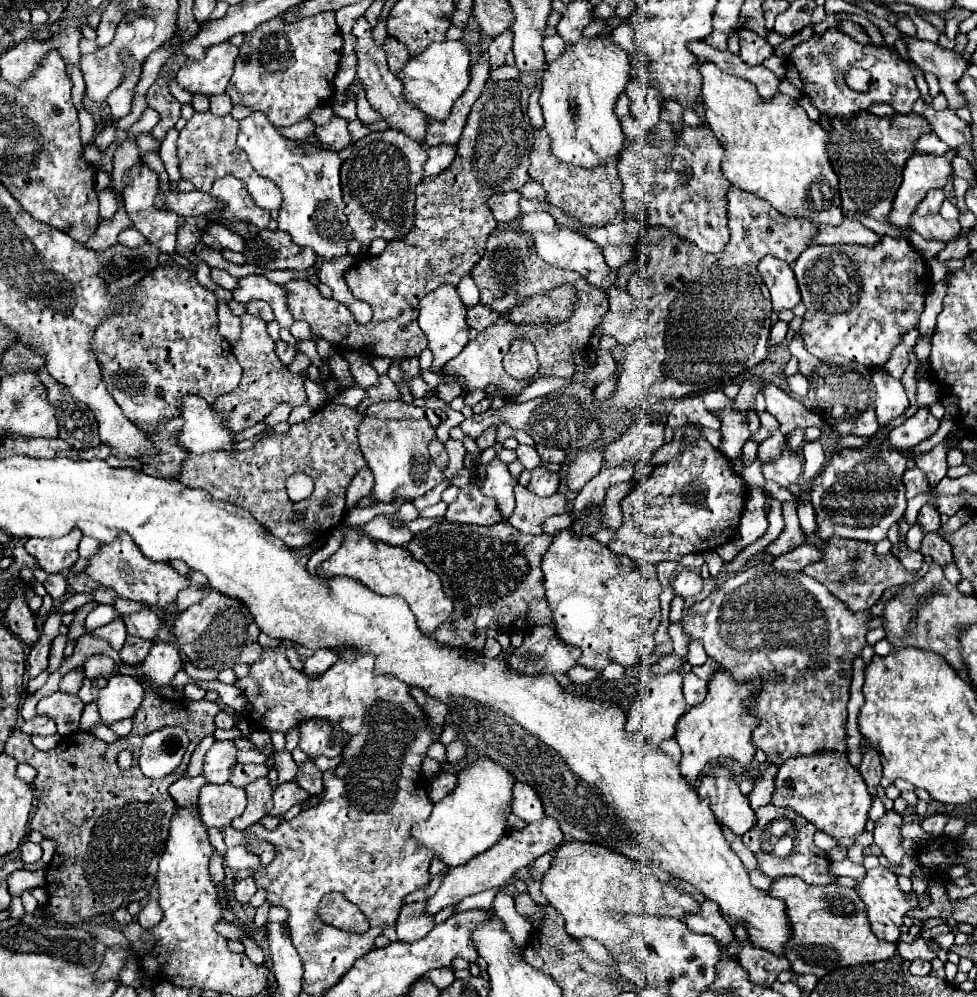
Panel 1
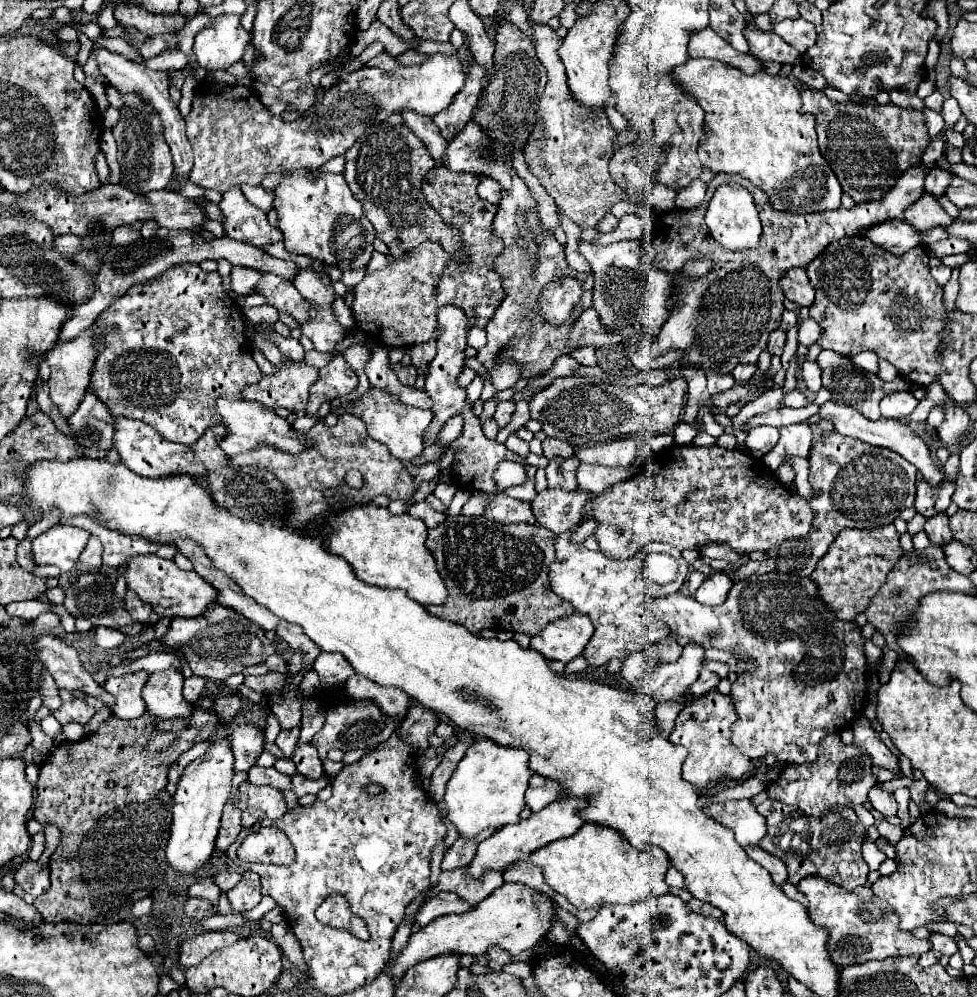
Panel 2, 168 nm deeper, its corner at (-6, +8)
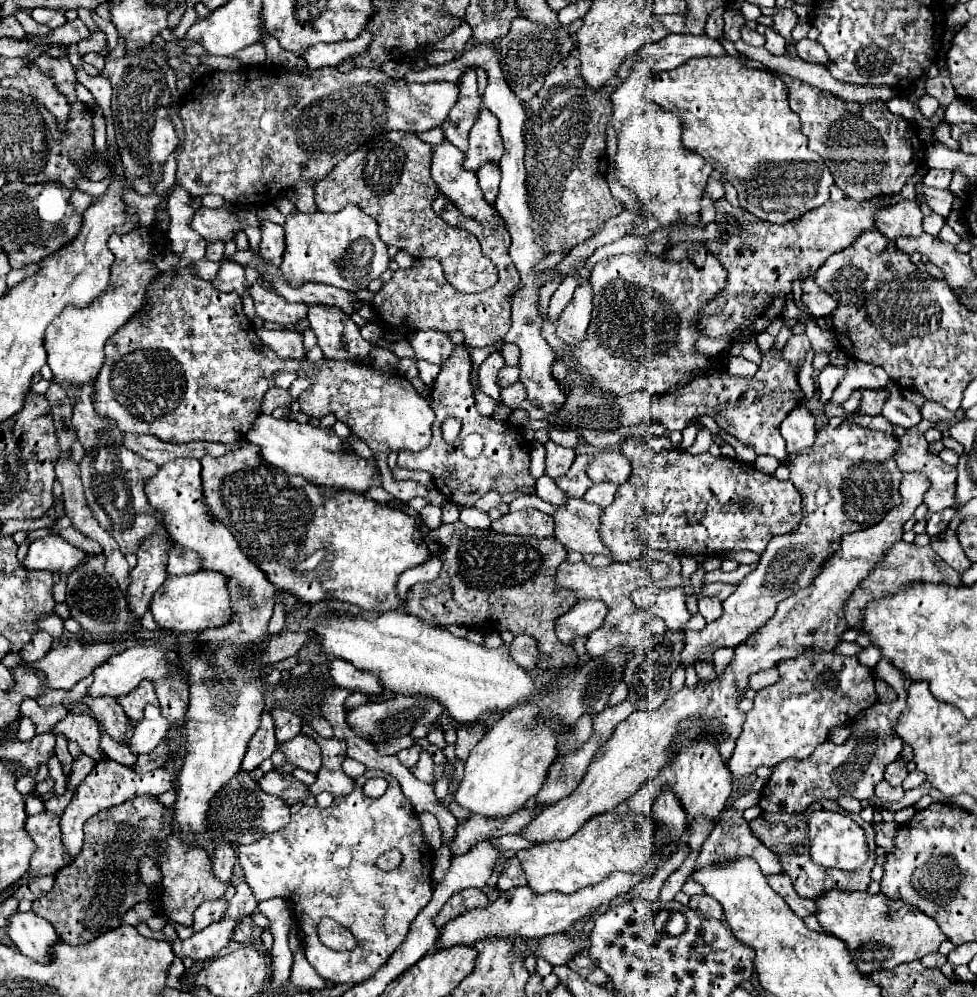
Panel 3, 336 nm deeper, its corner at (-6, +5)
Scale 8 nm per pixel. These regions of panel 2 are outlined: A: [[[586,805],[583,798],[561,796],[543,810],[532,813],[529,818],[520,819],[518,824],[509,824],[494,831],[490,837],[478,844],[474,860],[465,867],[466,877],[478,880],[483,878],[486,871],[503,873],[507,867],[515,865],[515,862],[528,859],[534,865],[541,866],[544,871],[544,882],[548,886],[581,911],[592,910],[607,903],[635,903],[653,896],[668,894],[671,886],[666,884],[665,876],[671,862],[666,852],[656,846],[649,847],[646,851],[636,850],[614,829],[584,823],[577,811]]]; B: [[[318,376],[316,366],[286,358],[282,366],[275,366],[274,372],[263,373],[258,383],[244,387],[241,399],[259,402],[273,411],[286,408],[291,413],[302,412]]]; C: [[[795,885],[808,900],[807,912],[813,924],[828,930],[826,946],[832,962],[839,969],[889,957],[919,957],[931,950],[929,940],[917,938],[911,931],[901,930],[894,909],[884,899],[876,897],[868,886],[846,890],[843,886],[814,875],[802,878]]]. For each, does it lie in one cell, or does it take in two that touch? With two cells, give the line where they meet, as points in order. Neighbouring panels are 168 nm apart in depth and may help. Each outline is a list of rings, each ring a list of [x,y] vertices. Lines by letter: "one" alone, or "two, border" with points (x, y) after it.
A: two, border (585, 823), (570, 835), (544, 845), (526, 858)
B: one
C: one

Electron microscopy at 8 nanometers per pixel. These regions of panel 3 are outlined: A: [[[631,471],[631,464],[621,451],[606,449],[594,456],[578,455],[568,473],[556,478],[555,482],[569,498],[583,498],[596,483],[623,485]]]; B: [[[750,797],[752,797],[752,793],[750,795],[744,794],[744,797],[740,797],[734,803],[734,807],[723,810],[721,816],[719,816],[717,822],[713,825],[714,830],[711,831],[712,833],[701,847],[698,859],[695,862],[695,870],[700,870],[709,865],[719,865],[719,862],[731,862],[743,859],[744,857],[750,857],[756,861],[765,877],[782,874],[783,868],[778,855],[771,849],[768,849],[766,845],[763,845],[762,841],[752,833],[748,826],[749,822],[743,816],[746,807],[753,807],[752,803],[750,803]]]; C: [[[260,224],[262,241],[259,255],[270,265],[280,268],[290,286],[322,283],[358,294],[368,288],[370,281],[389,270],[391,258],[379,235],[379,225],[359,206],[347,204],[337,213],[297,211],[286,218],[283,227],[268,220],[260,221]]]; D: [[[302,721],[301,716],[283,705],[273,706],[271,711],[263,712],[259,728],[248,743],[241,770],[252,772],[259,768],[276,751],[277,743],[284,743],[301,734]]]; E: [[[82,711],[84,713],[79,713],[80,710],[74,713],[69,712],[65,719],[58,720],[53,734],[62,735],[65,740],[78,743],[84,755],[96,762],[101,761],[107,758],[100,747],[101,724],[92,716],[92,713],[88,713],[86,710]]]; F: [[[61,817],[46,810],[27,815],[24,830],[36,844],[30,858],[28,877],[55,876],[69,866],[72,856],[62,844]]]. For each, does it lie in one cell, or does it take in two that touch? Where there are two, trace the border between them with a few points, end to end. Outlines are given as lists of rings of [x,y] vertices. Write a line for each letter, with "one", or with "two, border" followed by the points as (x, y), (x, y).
A: two, border (593, 456), (586, 470), (593, 483)
B: one
C: two, border (283, 227), (284, 250), (279, 267)
D: two, border (270, 711), (274, 736), (277, 742)
E: one
F: one

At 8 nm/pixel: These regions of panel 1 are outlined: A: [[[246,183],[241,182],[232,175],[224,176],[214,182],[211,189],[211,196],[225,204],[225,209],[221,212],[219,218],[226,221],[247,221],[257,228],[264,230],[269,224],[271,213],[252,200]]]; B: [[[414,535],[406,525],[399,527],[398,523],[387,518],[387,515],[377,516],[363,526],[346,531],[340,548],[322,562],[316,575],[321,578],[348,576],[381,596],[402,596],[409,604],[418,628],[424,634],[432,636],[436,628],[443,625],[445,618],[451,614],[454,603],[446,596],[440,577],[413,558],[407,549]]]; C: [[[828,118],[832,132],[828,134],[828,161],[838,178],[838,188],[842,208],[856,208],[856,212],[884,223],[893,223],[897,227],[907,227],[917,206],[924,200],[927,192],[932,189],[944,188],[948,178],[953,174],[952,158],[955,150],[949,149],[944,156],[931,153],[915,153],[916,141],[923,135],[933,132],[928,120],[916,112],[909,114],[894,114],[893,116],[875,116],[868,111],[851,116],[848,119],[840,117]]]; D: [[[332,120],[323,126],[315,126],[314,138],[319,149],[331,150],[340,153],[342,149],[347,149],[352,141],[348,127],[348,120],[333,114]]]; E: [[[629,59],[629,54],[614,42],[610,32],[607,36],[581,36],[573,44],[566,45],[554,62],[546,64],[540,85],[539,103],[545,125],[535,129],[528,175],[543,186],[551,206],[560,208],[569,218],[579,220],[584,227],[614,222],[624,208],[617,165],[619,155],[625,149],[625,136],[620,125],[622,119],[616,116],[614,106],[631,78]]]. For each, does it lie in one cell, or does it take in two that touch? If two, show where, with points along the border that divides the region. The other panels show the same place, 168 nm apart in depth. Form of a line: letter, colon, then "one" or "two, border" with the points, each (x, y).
A: one
B: two, border (358, 528), (374, 539), (406, 547)
C: two, border (914, 152), (903, 165), (901, 181), (887, 215), (890, 222)
D: one
E: two, border (545, 125), (550, 139), (550, 152), (562, 161), (590, 169), (609, 156), (618, 157)

